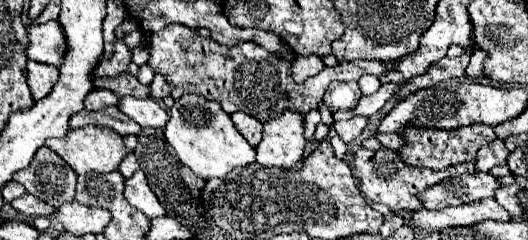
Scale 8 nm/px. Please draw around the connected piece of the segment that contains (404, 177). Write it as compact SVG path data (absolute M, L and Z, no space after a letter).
M358 148L358 152L354 154L354 176L358 180L358 188L364 194L364 198L368 202L376 202L376 204L384 204L388 206L392 212L402 212L402 210L420 210L424 208L424 204L418 198L418 192L440 184L442 180L460 176L460 174L474 174L476 172L476 162L462 162L462 164L454 164L446 170L430 170L430 168L418 168L412 164L406 164L402 160L402 156L390 148L380 148L376 152L372 150L364 150Z

